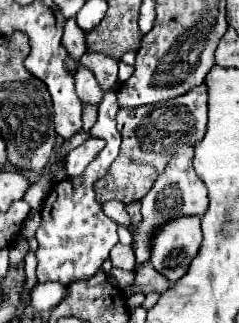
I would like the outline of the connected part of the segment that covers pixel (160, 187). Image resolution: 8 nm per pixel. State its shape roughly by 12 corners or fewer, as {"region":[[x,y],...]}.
{"region":[[181,146],[143,198],[135,258],[149,260],[153,228],[203,216],[207,190]]}

